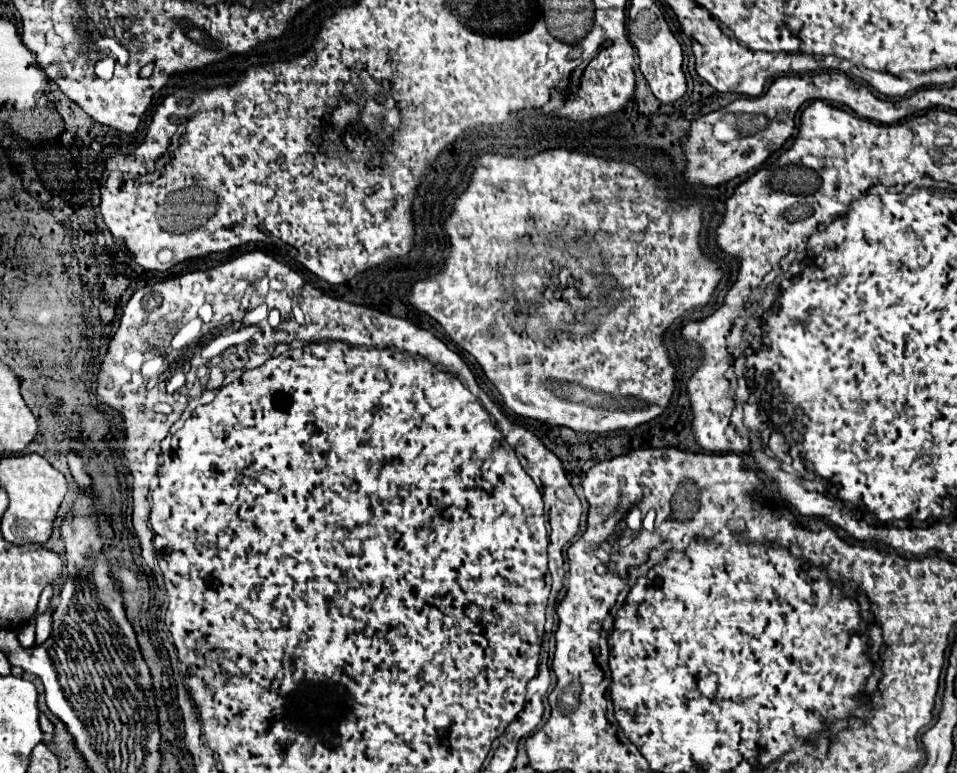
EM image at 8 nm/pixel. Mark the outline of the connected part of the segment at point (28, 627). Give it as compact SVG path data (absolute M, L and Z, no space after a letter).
M32 616L29 620L29 624L25 624L25 628L19 628L19 630L17 630L17 638L19 638L21 646L25 646L25 648L33 646L35 642L35 623L35 617Z

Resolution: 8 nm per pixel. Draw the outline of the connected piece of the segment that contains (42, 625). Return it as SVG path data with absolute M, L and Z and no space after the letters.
M51 598L49 603L49 609L43 613L43 616L39 616L37 620L37 642L43 644L45 638L51 634L51 620L53 612L53 599Z

